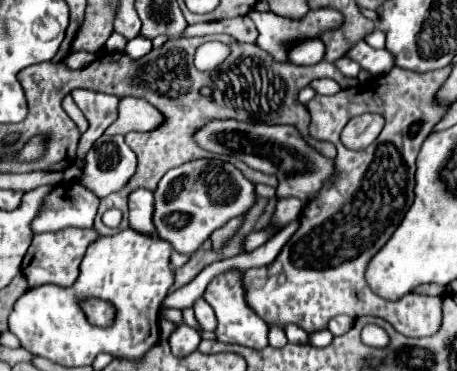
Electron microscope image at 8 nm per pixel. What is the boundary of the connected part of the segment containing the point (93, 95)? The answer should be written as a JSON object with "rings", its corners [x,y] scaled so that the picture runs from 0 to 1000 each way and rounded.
{"rings":[[[184,237],[162,243],[158,264],[162,264],[162,275],[179,296],[195,329],[195,345],[177,364],[166,404],[166,426],[179,431],[188,420],[188,410],[201,399],[201,388],[245,334],[245,323],[254,323],[254,313],[258,313],[254,286],[258,286],[263,264],[241,259],[241,253],[184,243]]]}

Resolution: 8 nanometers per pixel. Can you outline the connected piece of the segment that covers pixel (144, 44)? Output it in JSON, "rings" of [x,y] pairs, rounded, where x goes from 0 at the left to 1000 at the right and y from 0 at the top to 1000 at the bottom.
{"rings":[[[298,97],[293,108],[284,108],[280,119],[276,119],[276,146],[284,151],[284,156],[311,156],[315,146],[324,146],[333,135],[333,108],[324,108],[319,97]]]}

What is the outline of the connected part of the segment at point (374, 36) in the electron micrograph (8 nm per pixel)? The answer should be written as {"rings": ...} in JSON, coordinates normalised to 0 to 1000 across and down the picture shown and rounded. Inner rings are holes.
{"rings":[[[814,81],[814,86],[805,86],[805,97],[796,97],[796,113],[814,129],[840,129],[845,97],[836,81]]]}

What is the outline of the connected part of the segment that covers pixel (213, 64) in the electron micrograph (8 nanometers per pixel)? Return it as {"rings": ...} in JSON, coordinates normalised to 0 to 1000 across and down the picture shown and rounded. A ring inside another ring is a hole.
{"rings":[[[451,113],[435,124],[425,148],[425,175],[438,191],[462,191],[495,162],[499,124],[486,113]]]}

